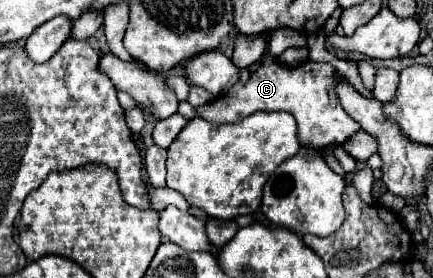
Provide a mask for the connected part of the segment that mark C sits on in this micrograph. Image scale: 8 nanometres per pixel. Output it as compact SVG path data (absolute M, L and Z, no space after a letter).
M263 54L257 62L241 72L241 80L233 90L195 110L197 116L205 118L211 124L239 122L259 110L283 110L295 116L301 146L315 150L321 150L325 146L341 146L353 132L357 132L359 124L345 114L341 102L333 92L333 84L339 78L341 74L337 74L335 68L329 64L317 64L307 60L303 66L285 68L275 56Z

